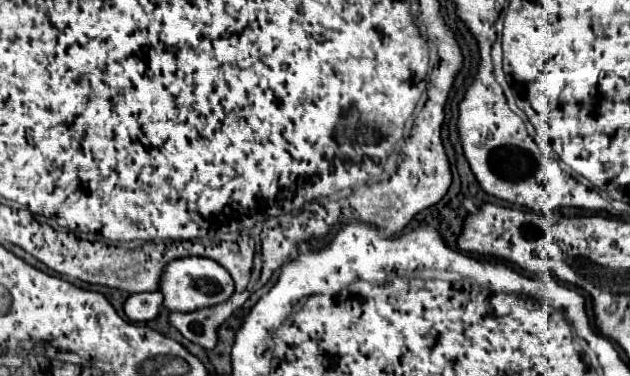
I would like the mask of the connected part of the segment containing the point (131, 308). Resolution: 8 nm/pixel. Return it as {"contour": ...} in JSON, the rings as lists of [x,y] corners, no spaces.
{"contour":[[[159,291],[133,293],[125,299],[123,311],[131,321],[151,321],[159,315],[161,303],[163,303],[163,295]]]}

